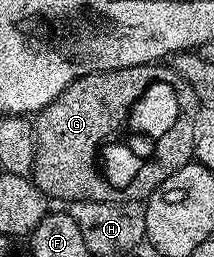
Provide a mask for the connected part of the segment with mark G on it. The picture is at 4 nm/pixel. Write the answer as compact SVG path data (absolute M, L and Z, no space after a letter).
M164 62L126 66L109 72L91 72L82 78L78 78L66 90L62 90L62 94L58 94L58 98L54 98L54 102L50 102L50 106L46 106L34 116L36 157L30 173L32 183L38 185L40 191L52 202L55 200L106 202L117 199L118 189L108 184L106 176L98 167L98 153L105 142L111 141L115 137L112 135L123 124L129 123L131 110L136 100L152 83L158 82L172 84L180 94L189 91L188 83Z

